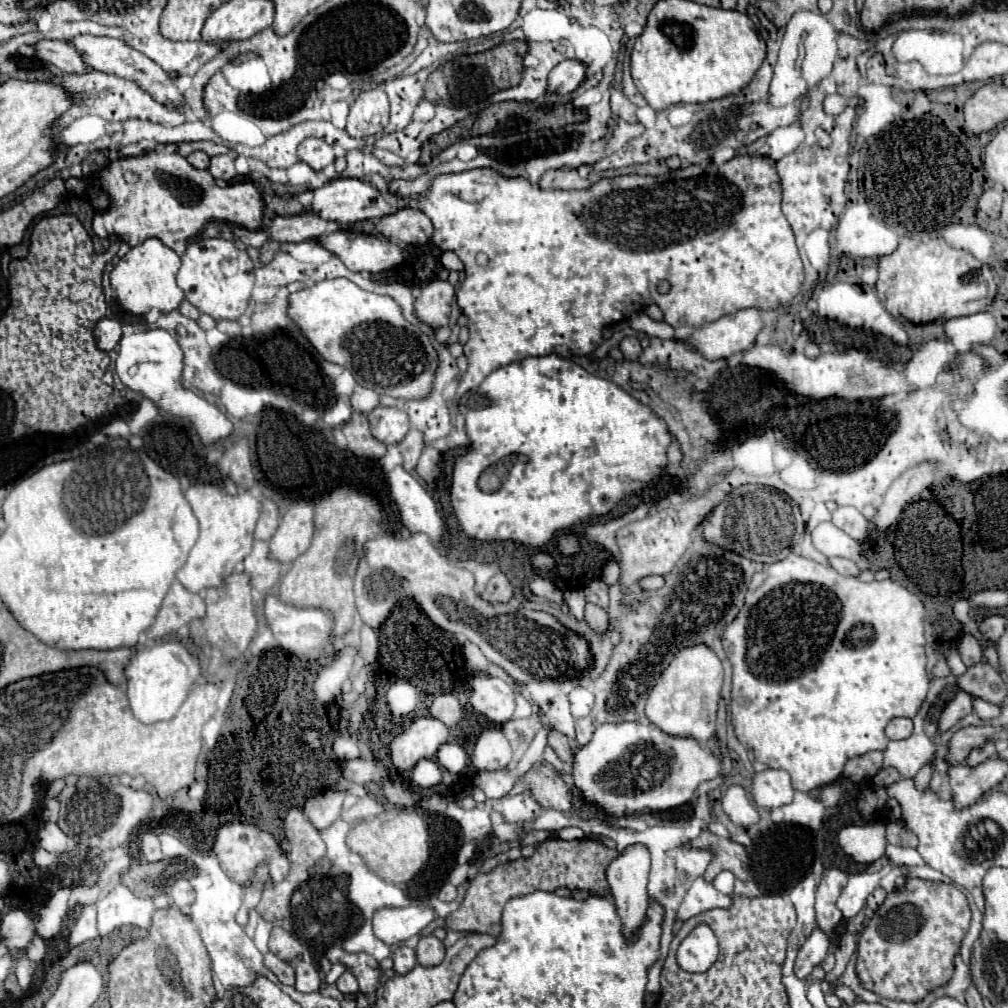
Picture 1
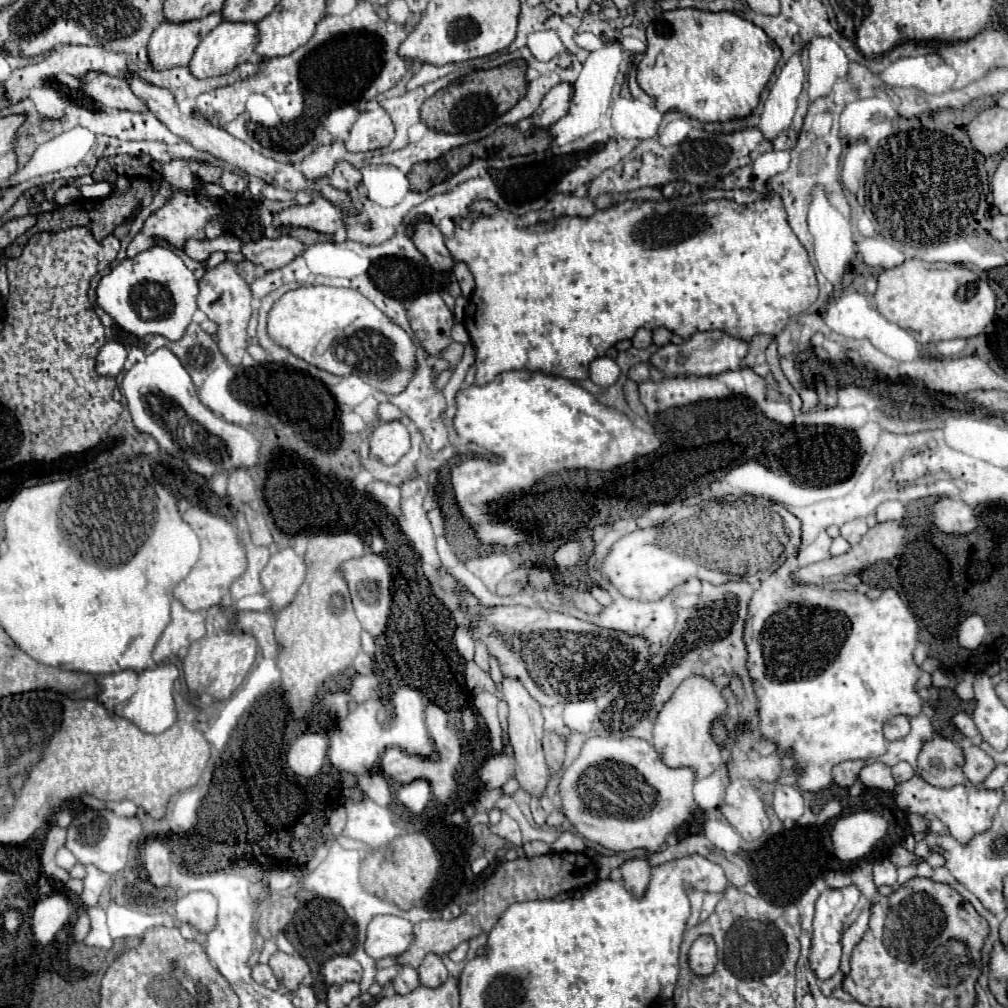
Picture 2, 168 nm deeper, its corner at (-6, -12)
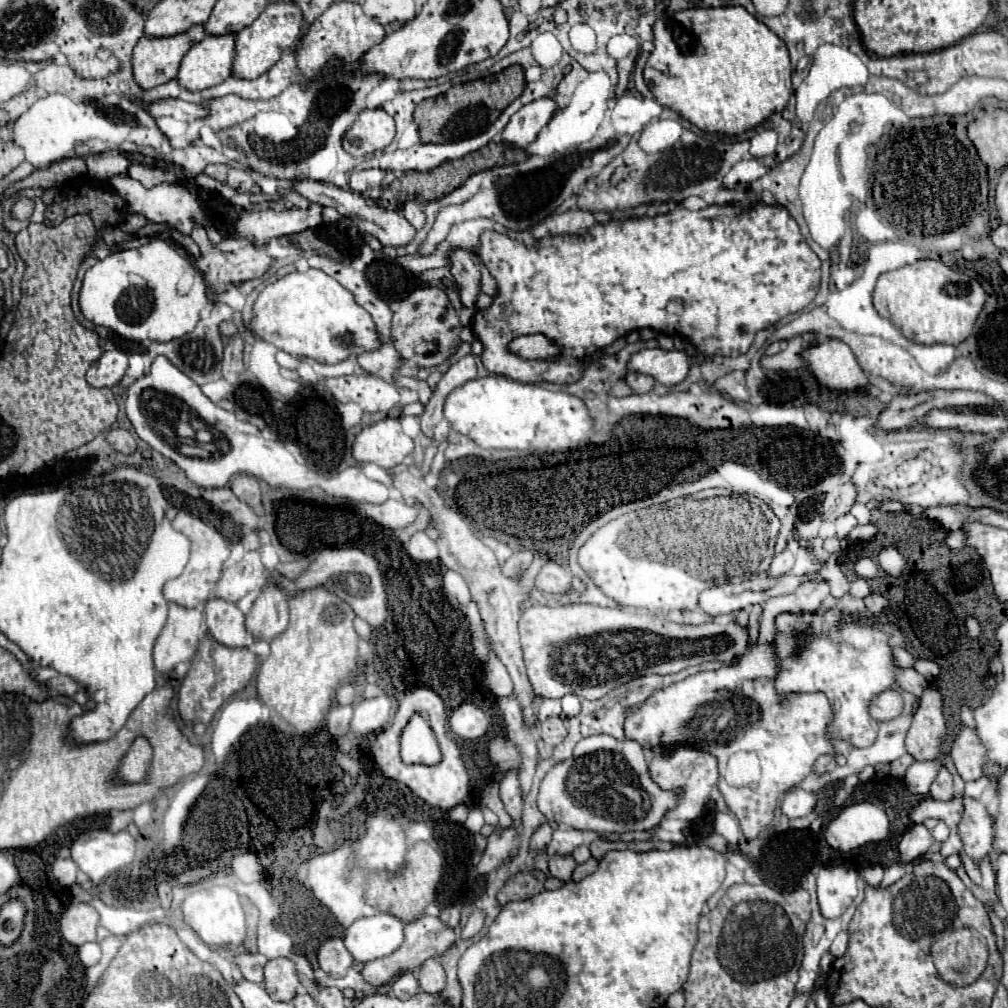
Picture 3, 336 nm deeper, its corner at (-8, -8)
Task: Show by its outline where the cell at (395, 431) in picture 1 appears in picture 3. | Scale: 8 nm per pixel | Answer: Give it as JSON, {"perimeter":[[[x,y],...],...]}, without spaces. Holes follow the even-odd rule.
{"perimeter":[[[385,418],[361,430],[353,442],[353,456],[359,464],[373,462],[385,470],[403,464],[411,452],[413,440],[395,418]]]}

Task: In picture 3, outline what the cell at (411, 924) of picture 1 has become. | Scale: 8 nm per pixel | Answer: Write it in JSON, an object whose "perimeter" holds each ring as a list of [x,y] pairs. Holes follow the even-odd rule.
{"perimeter":[[[387,912],[353,922],[345,932],[345,946],[359,962],[371,962],[395,952],[405,938],[405,922]]]}

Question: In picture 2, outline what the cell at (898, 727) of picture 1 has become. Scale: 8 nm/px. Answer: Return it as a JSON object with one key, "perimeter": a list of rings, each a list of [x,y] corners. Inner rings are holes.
{"perimeter":[[[893,716],[885,728],[883,728],[883,734],[887,740],[899,740],[903,736],[909,734],[909,718],[907,716]]]}

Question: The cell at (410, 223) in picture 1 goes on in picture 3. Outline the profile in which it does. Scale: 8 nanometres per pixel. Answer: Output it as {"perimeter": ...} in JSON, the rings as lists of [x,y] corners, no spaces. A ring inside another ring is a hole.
{"perimeter":[[[455,248],[449,252],[449,270],[461,288],[461,304],[473,308],[479,296],[479,268],[467,250]]]}

